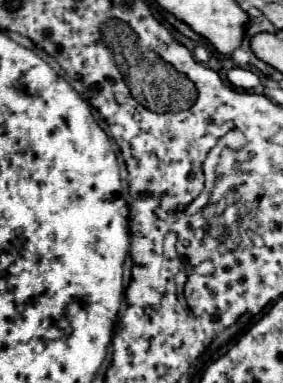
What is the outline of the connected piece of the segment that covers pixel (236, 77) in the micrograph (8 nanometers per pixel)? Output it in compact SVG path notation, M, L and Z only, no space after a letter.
M234 67L228 71L228 81L238 89L252 89L258 85L258 75L240 67Z

